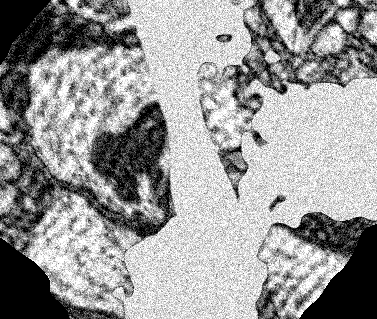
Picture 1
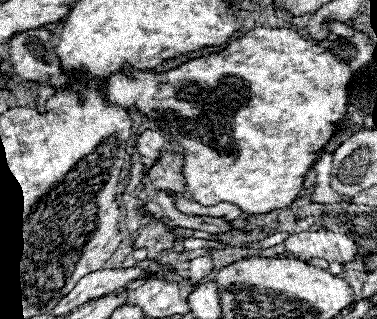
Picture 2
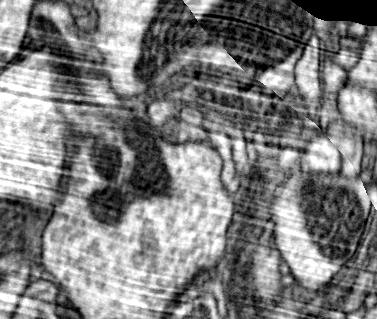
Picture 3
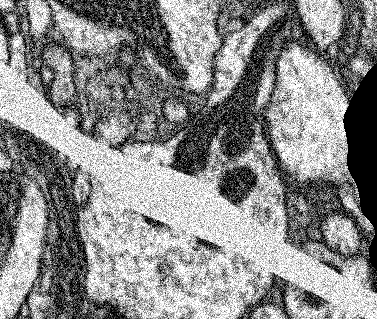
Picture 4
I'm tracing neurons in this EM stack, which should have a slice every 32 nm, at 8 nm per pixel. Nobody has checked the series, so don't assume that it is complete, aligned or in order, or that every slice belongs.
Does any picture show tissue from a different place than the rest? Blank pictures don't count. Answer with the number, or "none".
none

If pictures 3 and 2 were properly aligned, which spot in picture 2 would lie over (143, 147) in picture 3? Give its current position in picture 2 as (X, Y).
(180, 122)

